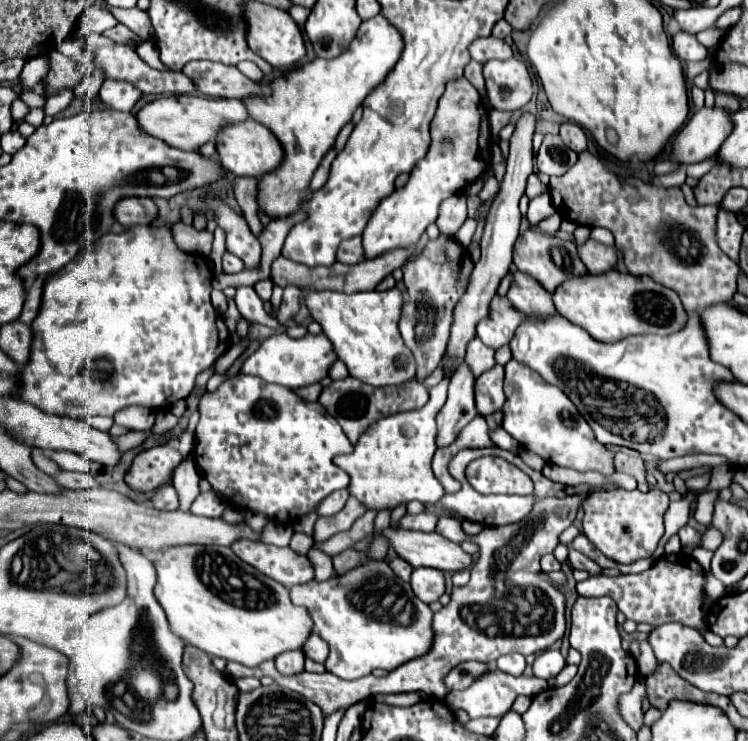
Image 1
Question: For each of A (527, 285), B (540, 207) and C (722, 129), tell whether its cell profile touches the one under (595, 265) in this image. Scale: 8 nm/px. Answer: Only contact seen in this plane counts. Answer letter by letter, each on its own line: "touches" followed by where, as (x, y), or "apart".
A: apart
B: apart
C: apart

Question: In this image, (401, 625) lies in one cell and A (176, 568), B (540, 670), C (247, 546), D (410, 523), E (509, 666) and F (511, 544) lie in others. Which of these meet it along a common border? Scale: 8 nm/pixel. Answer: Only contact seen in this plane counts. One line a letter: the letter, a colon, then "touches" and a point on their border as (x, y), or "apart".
A: touches (301, 606)
B: apart
C: touches (301, 583)
D: apart
E: apart
F: touches (426, 652)

